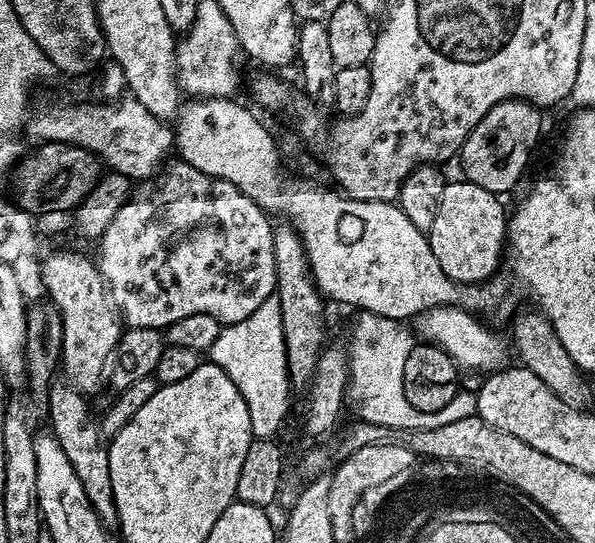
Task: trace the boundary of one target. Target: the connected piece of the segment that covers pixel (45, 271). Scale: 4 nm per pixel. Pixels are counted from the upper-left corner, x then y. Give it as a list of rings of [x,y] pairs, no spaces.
[[[57,251],[42,261],[41,283],[45,286],[46,293],[53,298],[52,306],[59,312],[61,320],[59,367],[62,372],[65,370],[64,382],[84,396],[92,396],[91,393],[100,385],[101,378],[106,378],[107,368],[110,366],[109,358],[114,358],[123,332],[122,320],[109,297],[105,280],[101,278],[101,272],[97,270],[97,264],[92,258],[87,259],[75,251]]]

